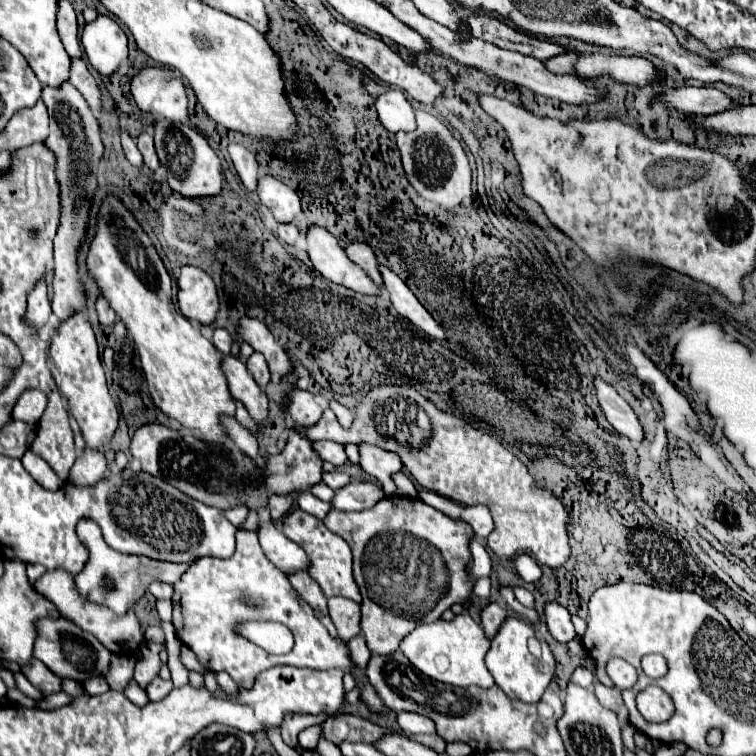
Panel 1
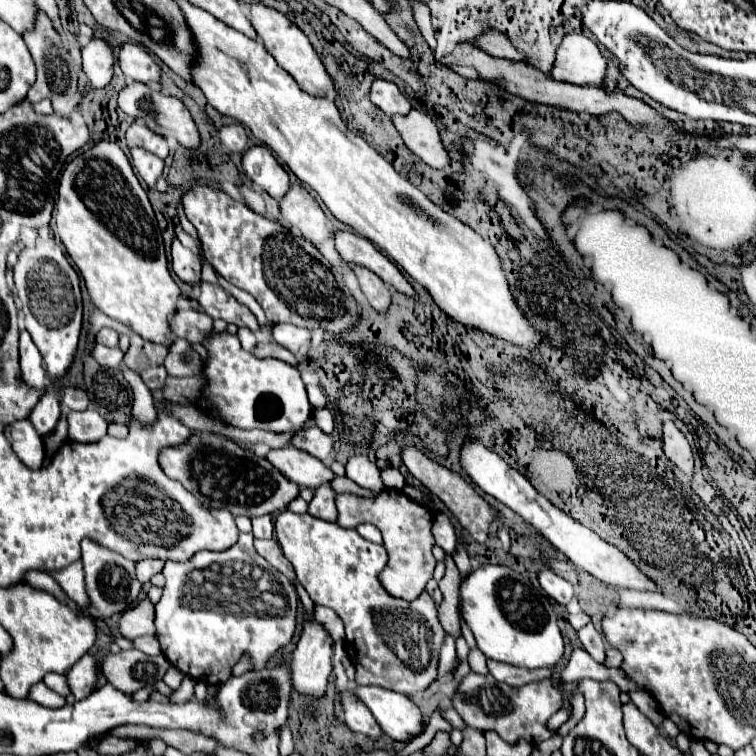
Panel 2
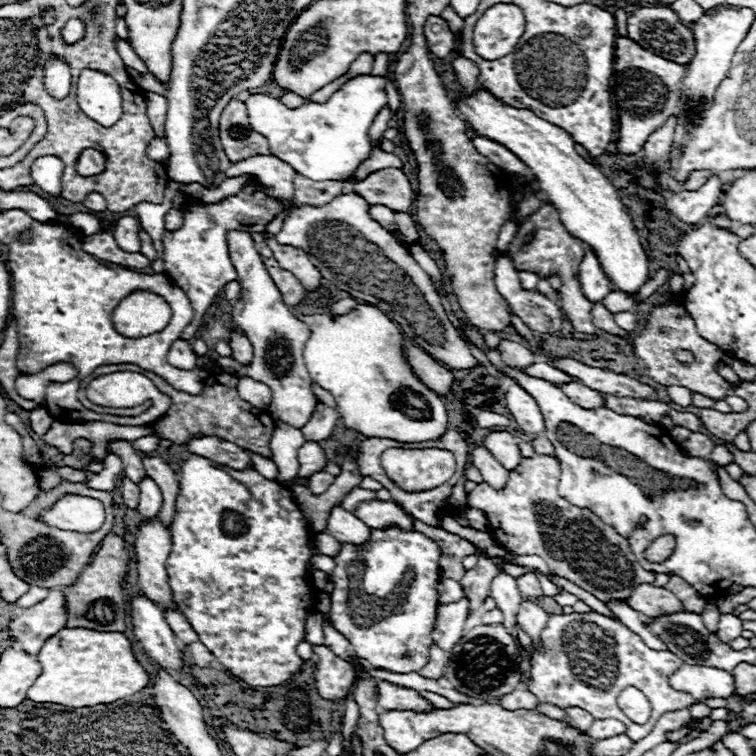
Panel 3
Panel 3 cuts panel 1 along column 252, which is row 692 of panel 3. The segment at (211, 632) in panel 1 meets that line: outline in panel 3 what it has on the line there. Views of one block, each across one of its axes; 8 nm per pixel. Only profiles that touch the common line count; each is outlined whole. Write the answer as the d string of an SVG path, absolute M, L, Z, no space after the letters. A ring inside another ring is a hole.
M598 612L586 614L552 614L542 632L544 652L536 648L532 664L530 692L546 704L560 708L578 706L590 712L594 718L616 718L626 724L626 734L636 742L648 736L656 720L670 710L684 708L688 704L686 694L670 688L668 678L682 666L682 660L672 652L648 648L638 634L628 630L622 622L612 620ZM626 686L640 688L652 702L652 716L646 724L636 724L618 708L616 698Z

